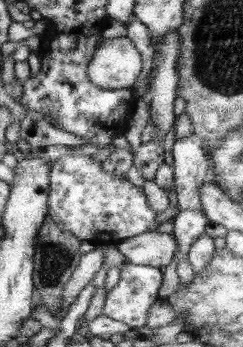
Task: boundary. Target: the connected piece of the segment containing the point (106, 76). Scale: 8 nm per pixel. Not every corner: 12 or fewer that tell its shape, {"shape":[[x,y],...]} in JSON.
{"shape":[[104,38],[88,76],[132,89],[141,53],[130,38]]}

